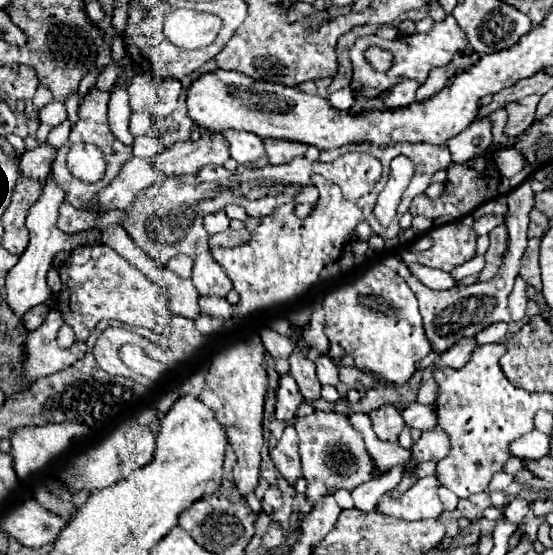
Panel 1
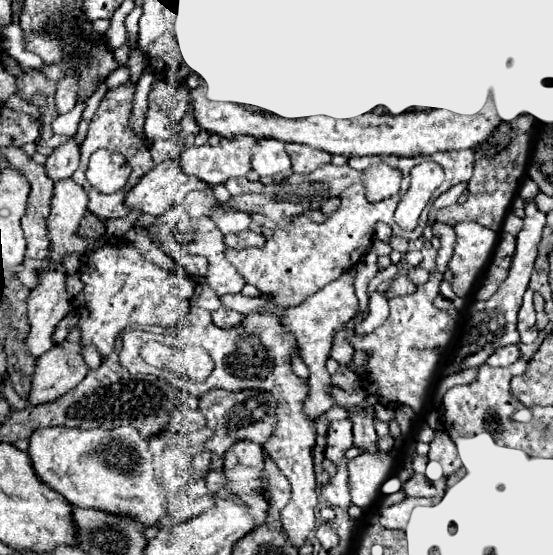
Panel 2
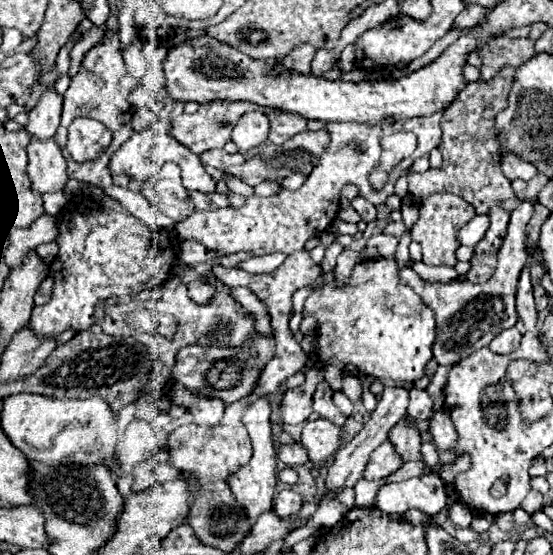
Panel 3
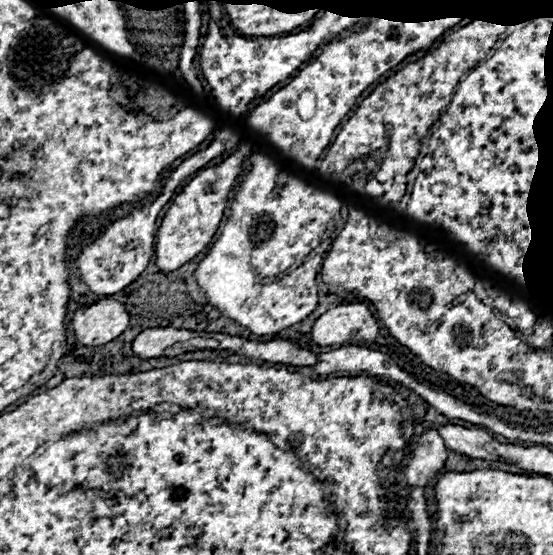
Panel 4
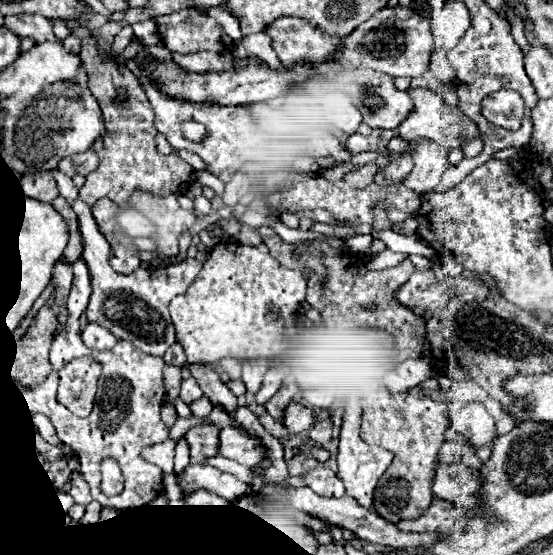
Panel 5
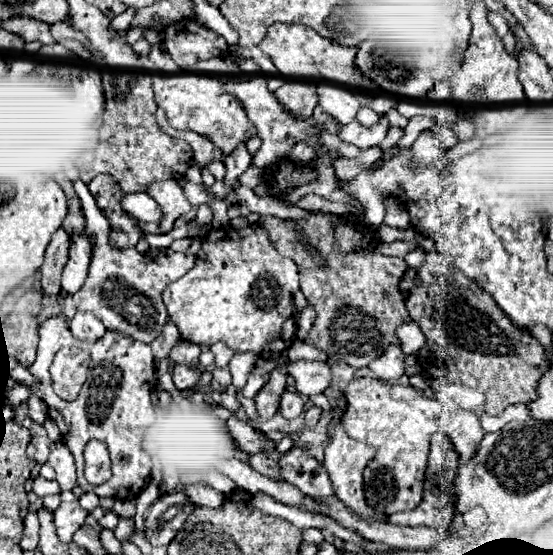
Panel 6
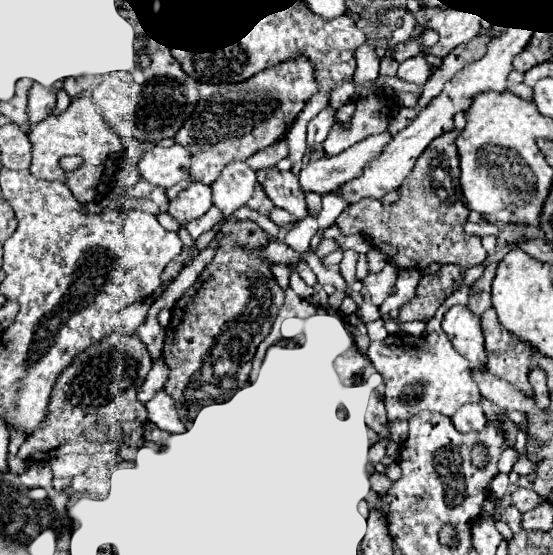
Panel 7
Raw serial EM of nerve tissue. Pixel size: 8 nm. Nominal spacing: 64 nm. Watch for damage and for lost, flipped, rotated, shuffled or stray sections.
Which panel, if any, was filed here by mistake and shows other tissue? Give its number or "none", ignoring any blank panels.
4

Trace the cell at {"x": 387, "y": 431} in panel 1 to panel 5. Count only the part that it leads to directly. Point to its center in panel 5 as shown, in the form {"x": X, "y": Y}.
{"x": 202, "y": 440}

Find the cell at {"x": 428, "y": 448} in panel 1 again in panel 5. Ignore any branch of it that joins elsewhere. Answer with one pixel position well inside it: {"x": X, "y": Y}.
{"x": 168, "y": 414}

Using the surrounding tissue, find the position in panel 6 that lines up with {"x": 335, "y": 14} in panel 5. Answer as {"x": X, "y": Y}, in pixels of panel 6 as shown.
{"x": 336, "y": 29}

